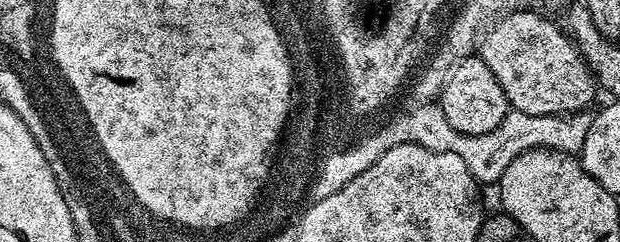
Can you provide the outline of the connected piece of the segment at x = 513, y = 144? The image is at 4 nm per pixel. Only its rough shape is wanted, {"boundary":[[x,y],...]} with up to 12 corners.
{"boundary":[[510,109],[487,138],[487,184],[538,146],[580,153],[592,117]]}

